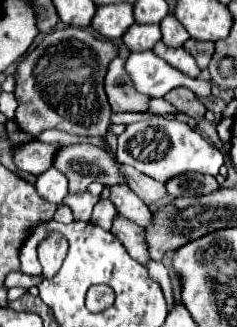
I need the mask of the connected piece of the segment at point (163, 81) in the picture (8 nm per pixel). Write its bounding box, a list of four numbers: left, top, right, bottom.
[124,50,210,98]

